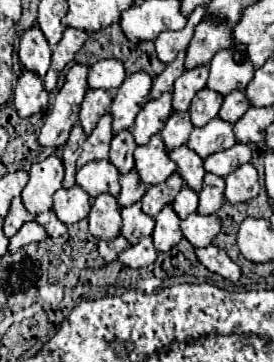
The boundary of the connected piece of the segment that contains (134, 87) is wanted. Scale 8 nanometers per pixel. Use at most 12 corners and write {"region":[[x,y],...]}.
{"region":[[131,74],[111,102],[113,134],[149,100],[149,74]]}

